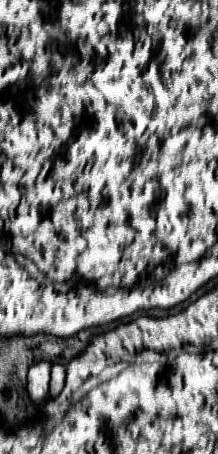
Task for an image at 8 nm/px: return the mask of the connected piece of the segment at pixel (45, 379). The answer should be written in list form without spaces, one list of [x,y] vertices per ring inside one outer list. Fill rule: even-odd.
[[[40,362],[30,368],[28,372],[28,394],[32,402],[42,402],[48,394],[48,384],[50,384],[50,364]]]

